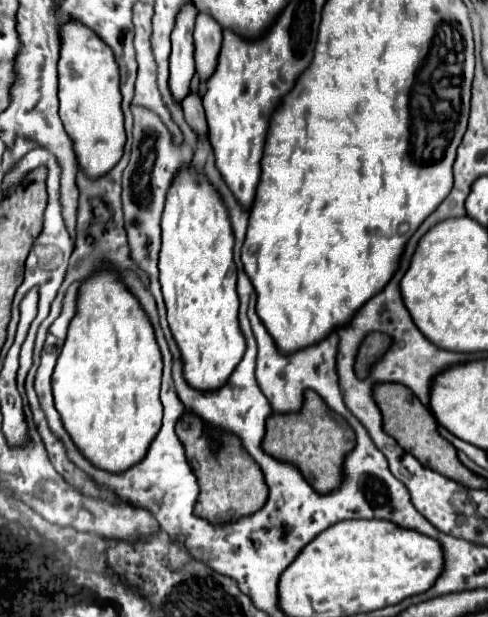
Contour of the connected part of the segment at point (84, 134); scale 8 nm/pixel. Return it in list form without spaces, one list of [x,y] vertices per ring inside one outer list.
[[[79,20],[65,22],[61,26],[59,38],[59,114],[67,134],[73,140],[73,150],[79,166],[89,178],[99,178],[119,162],[121,148],[125,144],[119,68],[113,50],[105,46],[105,42],[101,42],[101,38]]]

